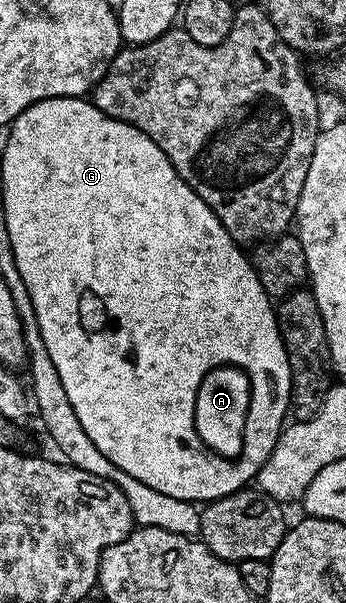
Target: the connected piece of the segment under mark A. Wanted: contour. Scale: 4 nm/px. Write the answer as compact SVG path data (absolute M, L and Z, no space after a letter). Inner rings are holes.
M222 362L219 366L209 364L207 374L201 375L200 388L195 389L195 406L191 406L191 410L199 410L199 446L207 442L207 446L211 446L211 455L227 466L239 465L245 460L243 430L247 422L253 420L253 402L250 397L255 394L247 374L247 366L235 366L235 362ZM203 430L207 430L207 434L215 434L215 438L203 438Z

